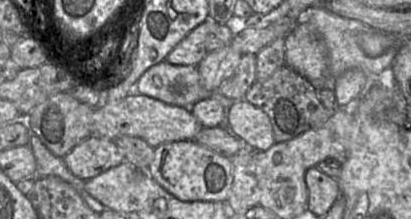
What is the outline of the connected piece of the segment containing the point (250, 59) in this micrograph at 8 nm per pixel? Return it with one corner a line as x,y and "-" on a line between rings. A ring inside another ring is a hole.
243,54
241,61
232,76
224,80
218,91
227,98
245,99
246,92
256,81
256,54

